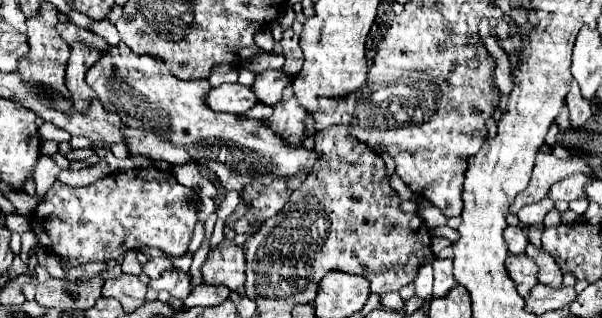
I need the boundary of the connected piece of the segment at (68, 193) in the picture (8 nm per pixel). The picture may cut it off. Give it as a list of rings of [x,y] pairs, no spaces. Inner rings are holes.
[[[148,166],[138,170],[122,170],[114,176],[106,176],[82,188],[70,188],[56,182],[48,190],[46,200],[36,208],[32,228],[38,236],[40,246],[52,248],[54,254],[62,258],[62,264],[68,266],[80,266],[86,262],[106,262],[110,258],[116,260],[120,254],[126,254],[128,250],[134,250],[144,244],[162,250],[168,258],[176,258],[188,252],[188,244],[196,224],[196,206],[198,196],[192,188],[178,184],[170,172],[162,172],[154,166]]]

